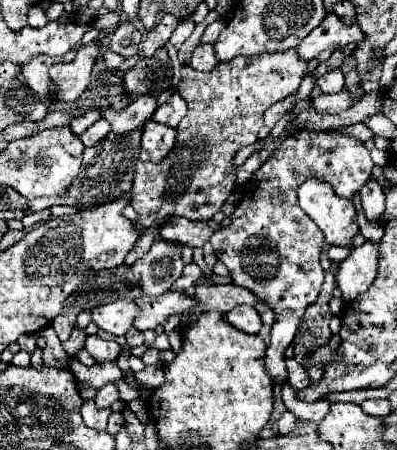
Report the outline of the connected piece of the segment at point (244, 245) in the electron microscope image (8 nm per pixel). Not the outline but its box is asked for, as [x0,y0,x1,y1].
[209,131,373,383]

